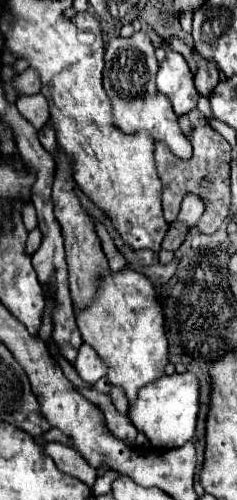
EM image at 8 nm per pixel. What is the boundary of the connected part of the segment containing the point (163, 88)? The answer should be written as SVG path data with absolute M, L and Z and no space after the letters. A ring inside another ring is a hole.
M167 50L165 60L159 64L157 88L169 98L177 116L189 114L197 106L199 94L193 84L193 74L179 52Z

